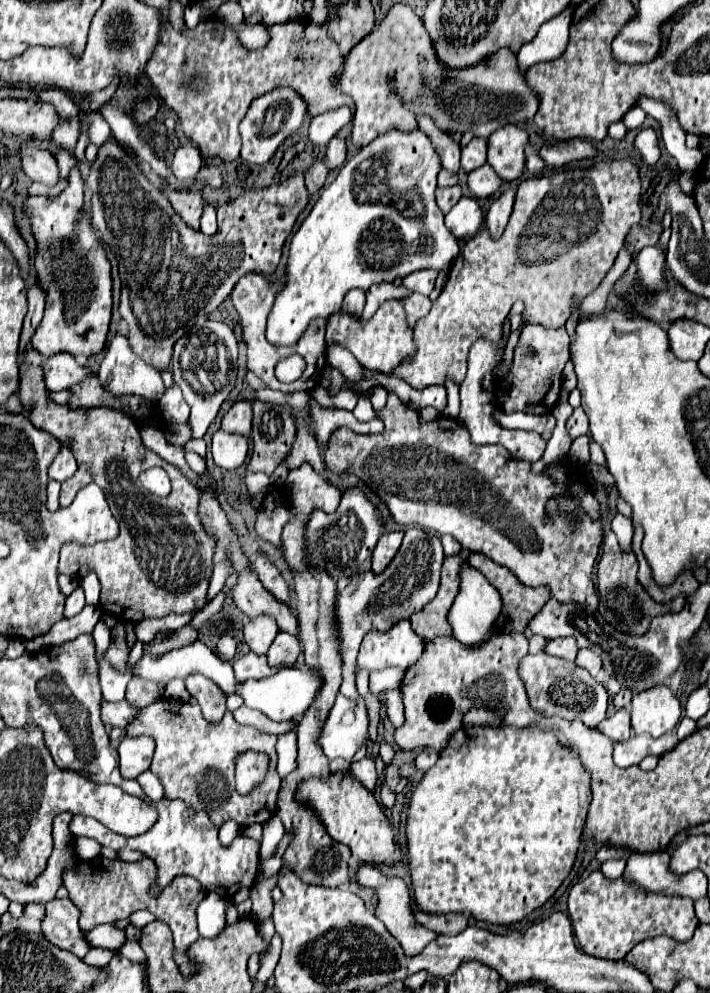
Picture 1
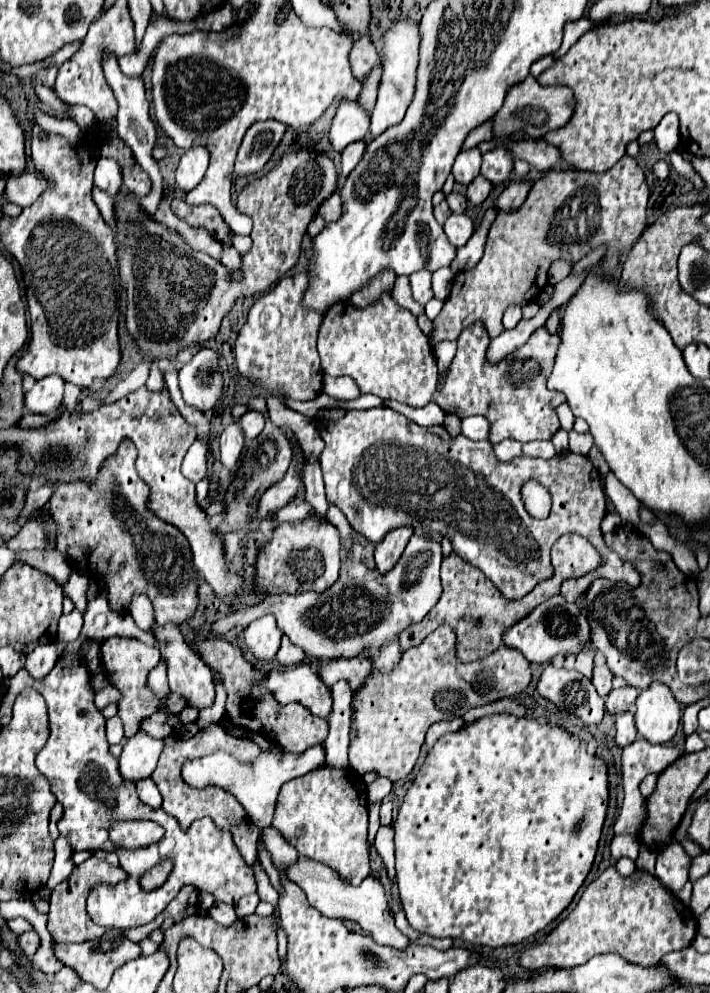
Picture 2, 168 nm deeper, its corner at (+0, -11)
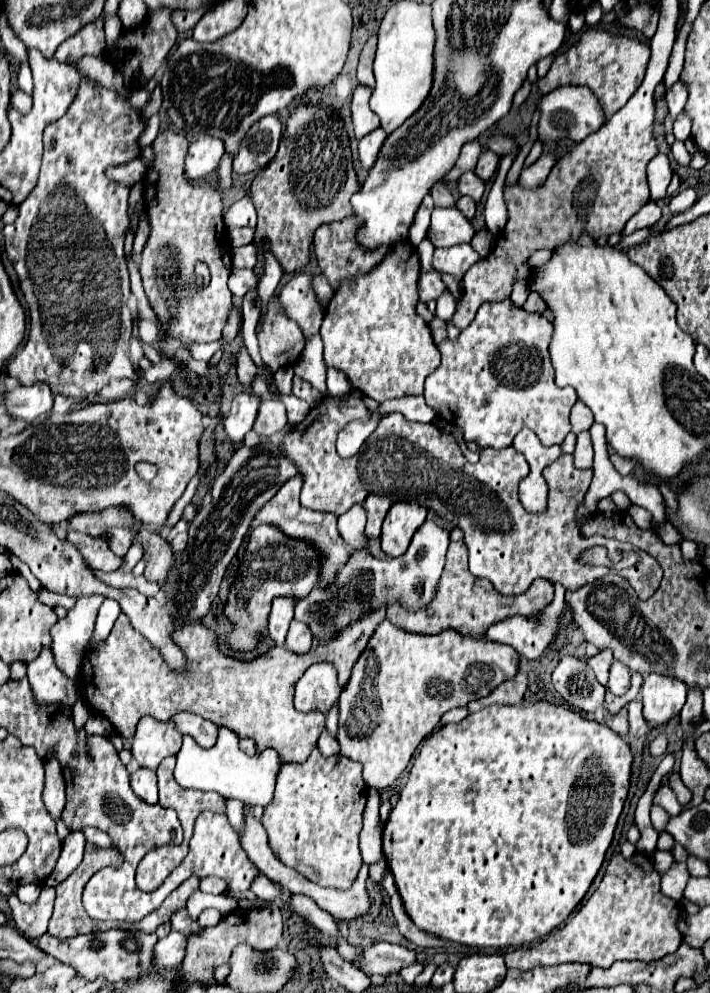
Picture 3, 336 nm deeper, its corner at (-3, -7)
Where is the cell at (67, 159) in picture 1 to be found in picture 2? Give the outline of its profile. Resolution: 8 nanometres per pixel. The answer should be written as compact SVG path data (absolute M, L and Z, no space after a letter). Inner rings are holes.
M26 171L24 175L6 179L4 195L10 203L16 203L18 207L24 209L42 195L44 187L46 187L46 181L38 181L34 171Z

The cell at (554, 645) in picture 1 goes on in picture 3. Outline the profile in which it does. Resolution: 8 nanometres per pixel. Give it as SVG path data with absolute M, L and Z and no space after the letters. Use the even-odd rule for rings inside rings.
M607 649L599 651L599 653L593 655L593 657L587 657L587 665L595 671L597 681L599 681L601 685L607 685L607 675L609 675L611 661L613 661L613 655L611 655L611 651L607 651Z

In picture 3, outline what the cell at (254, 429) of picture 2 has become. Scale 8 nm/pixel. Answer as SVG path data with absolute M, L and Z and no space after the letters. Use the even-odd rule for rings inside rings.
M263 399L253 431L263 435L263 437L271 437L273 433L281 431L287 425L287 415L285 415L285 405L281 401L273 401L273 399Z

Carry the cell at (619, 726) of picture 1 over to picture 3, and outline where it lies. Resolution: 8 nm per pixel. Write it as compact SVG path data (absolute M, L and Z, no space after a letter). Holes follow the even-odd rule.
M641 701L629 703L629 733L635 737L643 737L647 733L647 723L641 715Z

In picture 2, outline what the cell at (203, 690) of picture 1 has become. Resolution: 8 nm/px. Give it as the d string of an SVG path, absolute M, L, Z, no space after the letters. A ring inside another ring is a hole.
M158 623L152 625L152 635L158 641L160 659L166 663L168 673L168 687L170 691L180 693L192 707L204 709L214 703L214 685L212 685L212 673L208 671L208 665L188 647L184 641L184 635L176 623L166 623L166 627L160 627Z

